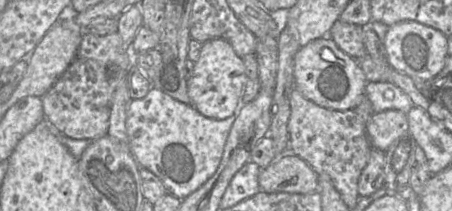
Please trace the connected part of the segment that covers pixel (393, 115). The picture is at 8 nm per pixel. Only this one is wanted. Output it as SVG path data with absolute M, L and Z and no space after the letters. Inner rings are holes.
M398 110L374 113L366 123L366 133L372 148L386 152L400 136L408 133L408 117Z

